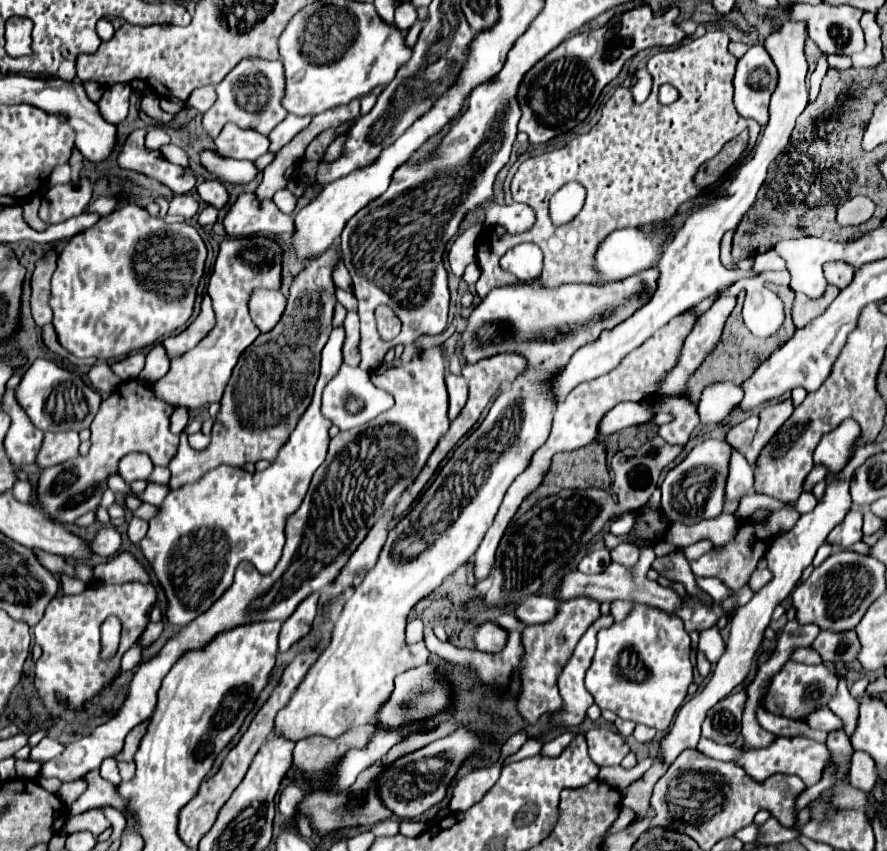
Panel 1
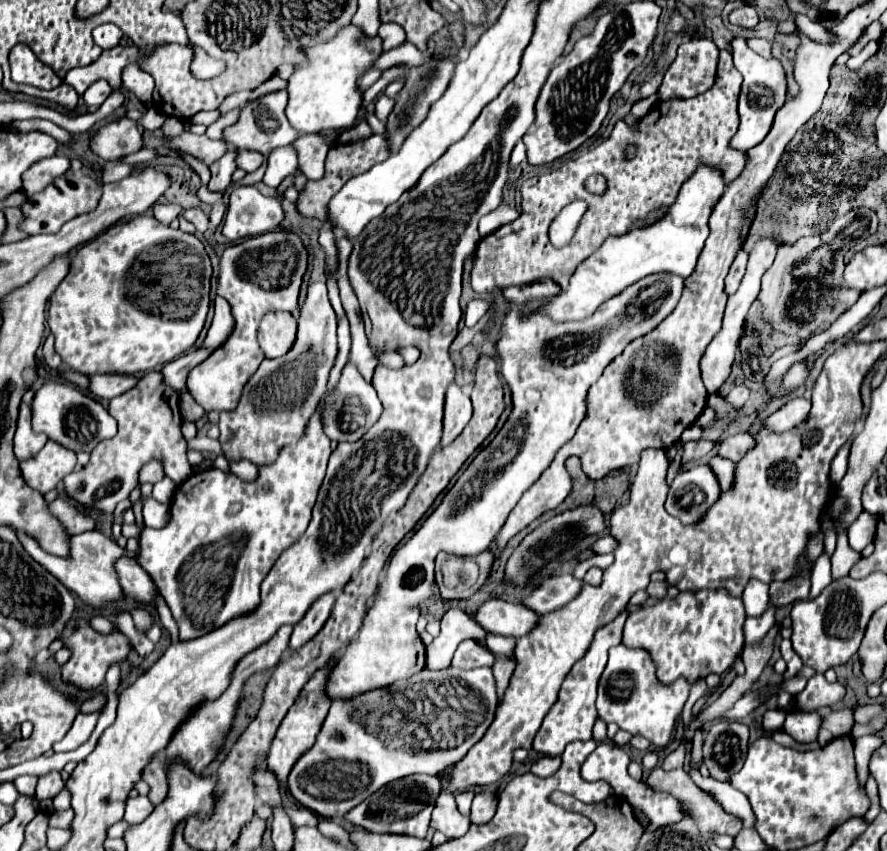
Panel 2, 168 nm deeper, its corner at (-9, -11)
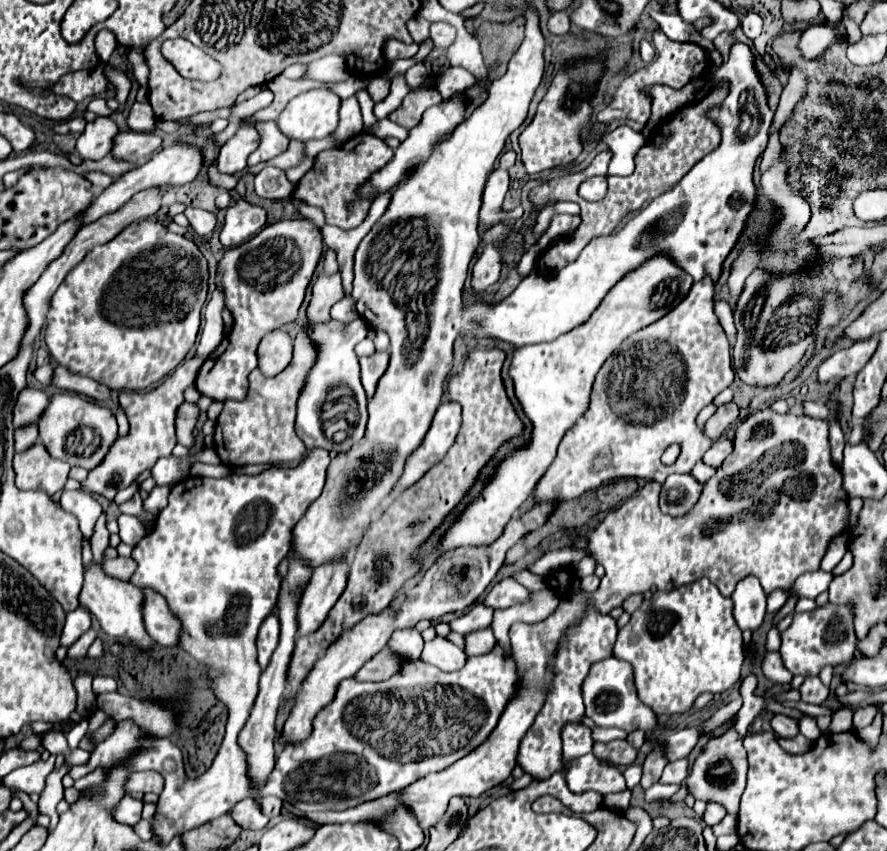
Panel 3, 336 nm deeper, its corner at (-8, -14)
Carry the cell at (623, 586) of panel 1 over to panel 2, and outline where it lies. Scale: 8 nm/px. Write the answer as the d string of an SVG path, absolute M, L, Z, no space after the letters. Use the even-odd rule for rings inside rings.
M554 575L542 581L542 585L534 589L528 597L524 597L522 603L534 609L538 615L550 613L554 609L560 609L562 605L568 605L568 601L578 597L578 591L582 591L582 585L584 581L572 575Z

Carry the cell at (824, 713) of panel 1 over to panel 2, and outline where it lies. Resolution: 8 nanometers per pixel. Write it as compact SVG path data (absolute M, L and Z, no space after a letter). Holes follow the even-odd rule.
M792 711L786 715L784 731L790 733L800 743L810 743L818 739L818 731L822 727L822 717L818 713L800 713Z

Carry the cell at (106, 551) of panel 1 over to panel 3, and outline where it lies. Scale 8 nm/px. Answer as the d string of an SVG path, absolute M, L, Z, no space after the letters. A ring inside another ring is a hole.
M143 590L143 592L145 592L143 618L145 618L145 628L149 636L153 636L153 640L163 648L179 646L181 620L173 616L167 602L157 592L151 592L151 590Z

